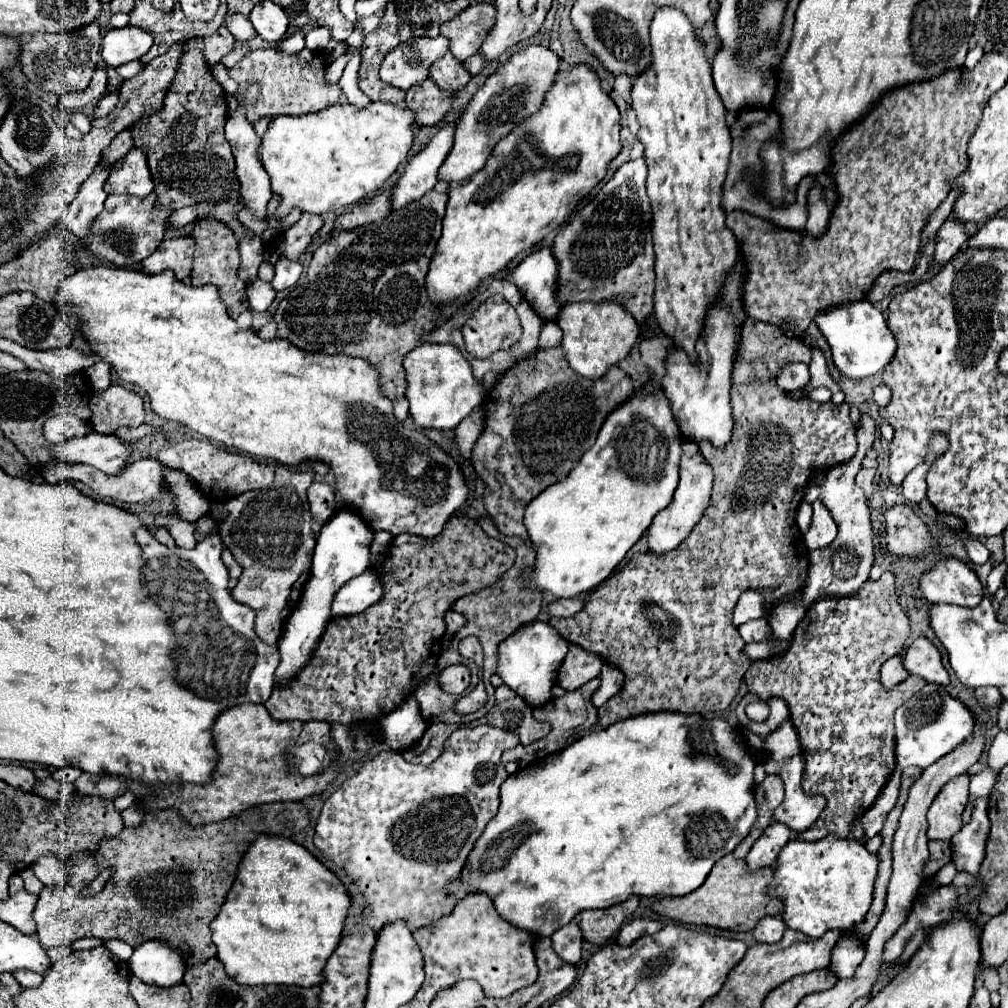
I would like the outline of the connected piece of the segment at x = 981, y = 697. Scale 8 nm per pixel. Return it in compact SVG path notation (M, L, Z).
M978 687L974 691L974 697L980 701L982 709L994 709L1002 703L1002 697L1000 697L1000 691L996 687Z

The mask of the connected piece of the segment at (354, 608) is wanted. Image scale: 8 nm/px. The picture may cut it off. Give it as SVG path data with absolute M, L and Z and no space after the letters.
M368 567L362 575L350 579L334 597L332 615L358 615L382 599L380 577Z

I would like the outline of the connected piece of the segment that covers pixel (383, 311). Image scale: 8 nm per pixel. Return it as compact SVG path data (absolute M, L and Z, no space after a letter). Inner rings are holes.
M434 189L428 191L422 199L414 201L414 203L408 203L406 207L402 207L400 211L392 211L384 221L378 221L378 223L368 223L368 225L362 225L360 229L350 229L350 231L340 231L336 237L324 241L312 255L312 261L308 265L308 271L306 271L306 281L296 285L294 291L290 291L288 297L284 297L278 305L278 309L274 311L274 321L276 321L276 337L278 339L286 339L290 341L292 345L304 349L304 351L322 351L322 353L346 353L350 357L360 357L364 361L368 361L380 375L380 389L384 391L384 395L388 399L396 399L396 397L404 397L404 391L406 391L406 371L402 367L402 361L404 357L416 347L420 345L420 337L422 333L428 333L436 327L438 323L438 317L440 317L440 309L438 305L430 303L428 301L428 295L426 295L426 287L424 287L424 277L428 273L428 265L430 265L430 257L434 253L434 247L440 239L440 233L442 233L442 219L444 219L444 211L446 211L446 201L448 197L444 193L436 193Z

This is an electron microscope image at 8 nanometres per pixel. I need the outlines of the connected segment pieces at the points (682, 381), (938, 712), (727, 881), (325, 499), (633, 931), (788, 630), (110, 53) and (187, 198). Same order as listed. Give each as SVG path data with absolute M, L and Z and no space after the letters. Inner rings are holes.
M740 255L736 265L728 271L720 299L708 309L704 329L696 341L696 361L692 363L684 349L670 347L666 357L666 375L660 379L668 395L670 409L682 431L690 441L710 441L714 447L724 447L732 437L732 409L730 409L730 373L738 343L738 331L744 323L744 309L740 309Z
M928 683L908 703L896 709L896 767L904 769L916 765L926 769L942 755L950 753L960 745L974 729L972 713L958 701L952 699L942 685Z
M732 853L728 857L722 857L712 867L712 873L708 873L704 885L696 889L694 893L688 893L688 897L664 897L654 903L652 911L658 917L670 917L672 921L690 923L690 925L708 925L718 927L726 931L752 931L754 925L764 915L780 915L782 903L766 893L768 885L772 881L772 867L760 869L756 873L748 873L746 863L742 859L736 859Z
M312 483L308 489L308 503L318 523L326 523L336 513L336 493L328 483Z
M634 919L630 923L626 923L620 933L616 935L616 943L618 945L632 945L636 939L644 937L644 935L654 935L656 931L662 929L662 923L660 921L652 921L652 919Z
M800 595L786 599L786 601L780 601L772 609L770 619L768 619L776 639L784 639L784 641L790 639L796 625L800 623L800 619L806 615L808 609L810 609L810 605L804 605L804 601L800 601Z
M140 27L110 29L102 39L102 59L108 67L120 67L140 59L152 47L152 35Z
M200 39L188 41L174 83L164 97L164 107L130 127L134 147L146 153L148 167L156 183L154 193L162 207L198 207L202 209L202 217L234 223L230 227L236 239L246 239L248 235L244 227L232 219L234 205L240 201L240 185L234 173L234 155L224 137L226 97L210 67L204 65L202 49L204 43Z

